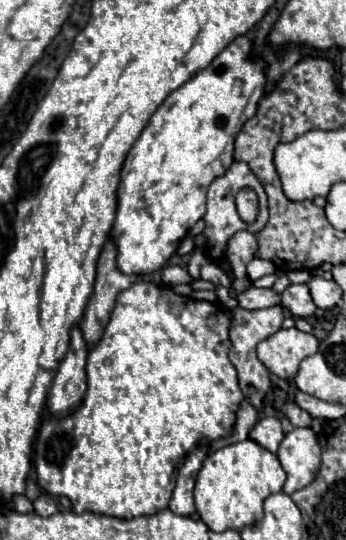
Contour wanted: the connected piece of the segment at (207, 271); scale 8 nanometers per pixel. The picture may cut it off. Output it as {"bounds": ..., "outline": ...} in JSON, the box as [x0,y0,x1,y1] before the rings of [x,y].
{"bounds":[201,264,231,288],"outline":[[[205,264],[203,268],[201,268],[201,278],[203,280],[211,280],[211,282],[215,282],[217,286],[225,286],[225,288],[229,288],[231,286],[231,278],[229,278],[229,274],[223,270],[223,268],[219,268],[217,264]]]}

